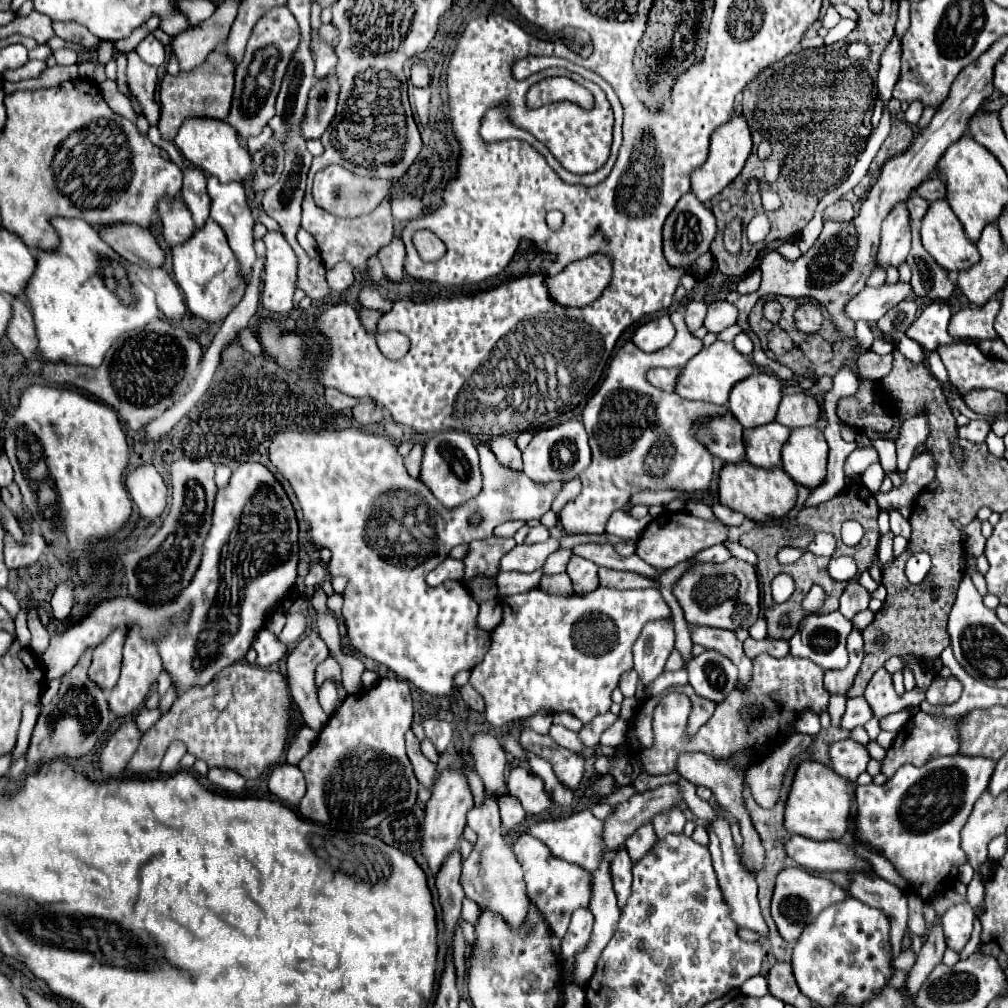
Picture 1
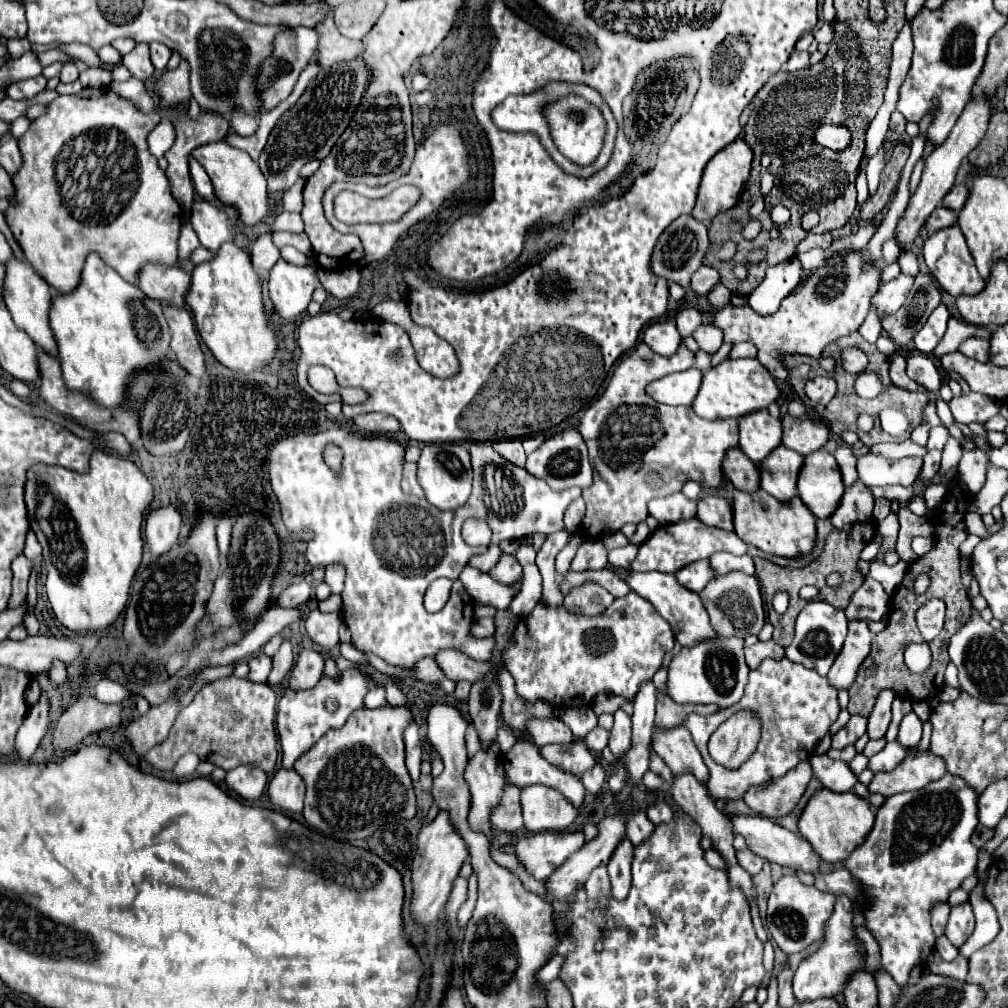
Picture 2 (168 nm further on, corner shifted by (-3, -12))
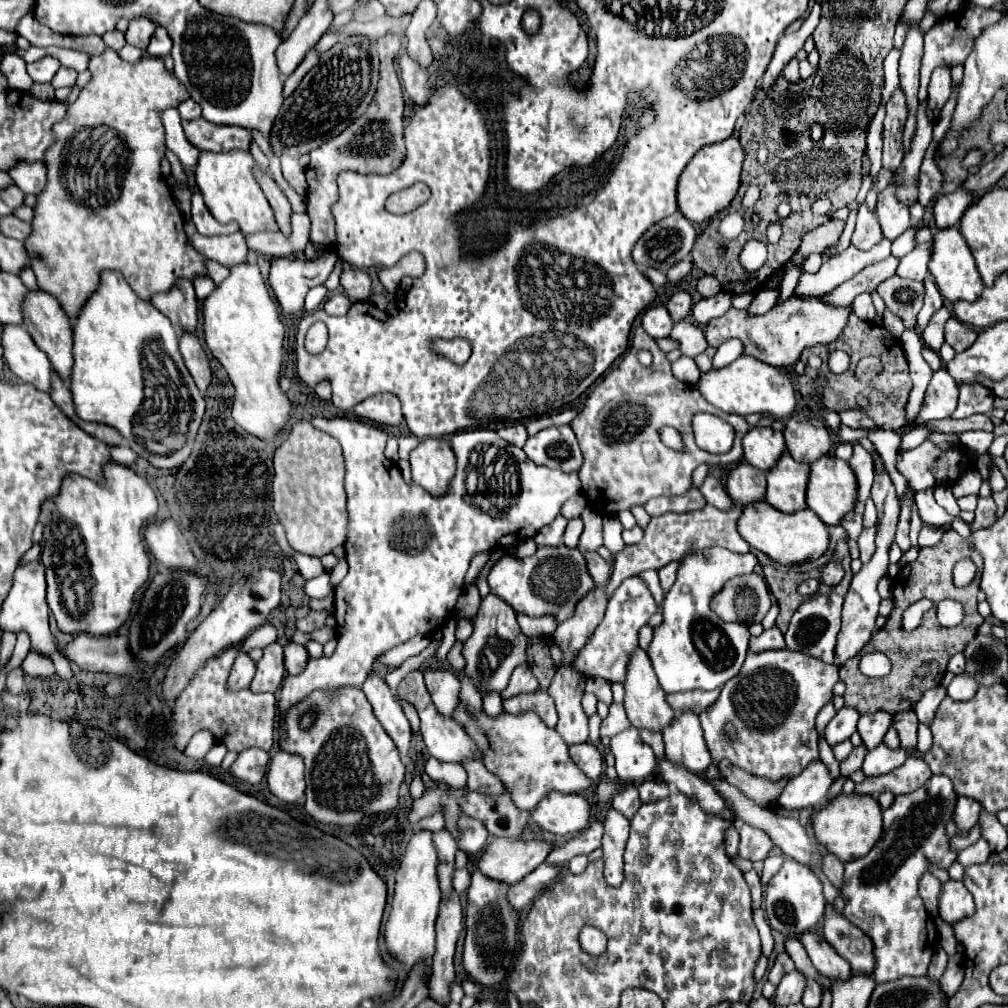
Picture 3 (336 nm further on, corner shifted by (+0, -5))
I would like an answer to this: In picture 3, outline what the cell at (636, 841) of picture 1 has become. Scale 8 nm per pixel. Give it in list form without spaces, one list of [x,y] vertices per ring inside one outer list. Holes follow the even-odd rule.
[[[625,788],[623,792],[619,792],[615,798],[613,798],[613,808],[617,810],[617,812],[621,812],[627,820],[631,820],[635,814],[637,814],[637,810],[641,808],[641,800],[639,800],[639,792],[637,792],[637,788]]]

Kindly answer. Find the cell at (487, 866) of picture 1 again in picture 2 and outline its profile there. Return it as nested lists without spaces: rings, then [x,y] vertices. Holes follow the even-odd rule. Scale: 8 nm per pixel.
[[[480,749],[472,759],[468,759],[464,779],[470,785],[472,793],[472,809],[468,821],[476,831],[482,831],[492,841],[494,835],[490,831],[490,811],[498,805],[502,797],[502,787],[506,783],[504,769],[494,749]]]

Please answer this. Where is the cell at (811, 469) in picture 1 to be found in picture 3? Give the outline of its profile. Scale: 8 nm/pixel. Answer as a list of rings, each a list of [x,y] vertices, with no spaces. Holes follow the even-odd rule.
[[[829,454],[809,468],[807,506],[825,524],[839,524],[843,512],[851,512],[851,500],[855,500],[855,474],[847,462]]]

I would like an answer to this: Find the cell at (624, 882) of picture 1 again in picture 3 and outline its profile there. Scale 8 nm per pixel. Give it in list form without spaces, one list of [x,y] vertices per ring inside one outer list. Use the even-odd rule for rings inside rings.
[[[613,808],[605,818],[605,834],[603,834],[603,862],[605,862],[605,880],[609,886],[617,888],[623,882],[623,852],[629,838],[629,822],[623,814]]]

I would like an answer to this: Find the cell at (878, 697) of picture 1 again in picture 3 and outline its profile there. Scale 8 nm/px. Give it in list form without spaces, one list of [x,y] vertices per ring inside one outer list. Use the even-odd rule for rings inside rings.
[[[879,710],[879,712],[873,712],[873,714],[863,714],[861,720],[859,720],[859,726],[857,726],[857,730],[863,738],[863,744],[867,744],[869,750],[875,748],[883,740],[891,722],[893,722],[893,716],[887,710]]]

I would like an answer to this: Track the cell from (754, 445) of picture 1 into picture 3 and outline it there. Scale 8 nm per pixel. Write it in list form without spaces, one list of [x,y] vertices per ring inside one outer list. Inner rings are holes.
[[[785,452],[775,468],[767,470],[767,494],[765,500],[781,512],[797,512],[807,508],[805,486],[807,486],[809,464],[797,462]]]

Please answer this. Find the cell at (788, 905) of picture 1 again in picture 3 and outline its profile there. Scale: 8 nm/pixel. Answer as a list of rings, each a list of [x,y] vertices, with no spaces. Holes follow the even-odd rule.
[[[785,858],[781,870],[771,878],[765,896],[765,918],[773,930],[779,934],[793,938],[797,934],[809,932],[815,924],[823,920],[827,900],[823,898],[823,884],[811,872],[811,868],[803,868],[803,864]]]

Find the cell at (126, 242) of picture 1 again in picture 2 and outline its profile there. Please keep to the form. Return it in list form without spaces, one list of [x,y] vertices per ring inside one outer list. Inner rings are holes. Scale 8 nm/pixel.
[[[148,263],[138,277],[138,287],[154,301],[186,307],[184,297],[190,287],[190,275],[186,275],[178,265],[166,267]]]

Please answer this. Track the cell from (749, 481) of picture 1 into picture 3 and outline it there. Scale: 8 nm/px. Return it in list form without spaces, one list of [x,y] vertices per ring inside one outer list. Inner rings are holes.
[[[765,500],[743,506],[737,530],[749,542],[751,548],[765,552],[771,560],[779,564],[801,564],[807,560],[817,560],[829,546],[827,526],[819,520],[819,516],[815,516],[815,512],[805,508],[795,514],[785,514],[777,512],[777,508],[773,508]]]

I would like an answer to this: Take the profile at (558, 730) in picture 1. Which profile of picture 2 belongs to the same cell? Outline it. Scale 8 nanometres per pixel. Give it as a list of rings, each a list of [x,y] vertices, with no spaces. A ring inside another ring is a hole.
[[[530,719],[530,723],[526,723],[526,729],[532,741],[538,743],[538,747],[574,741],[572,731],[564,723],[560,723],[560,719]]]

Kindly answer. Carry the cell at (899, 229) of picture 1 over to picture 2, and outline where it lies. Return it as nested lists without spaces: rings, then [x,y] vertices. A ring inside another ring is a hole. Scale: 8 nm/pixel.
[[[988,97],[970,99],[970,103],[966,103],[966,111],[962,111],[962,115],[958,117],[958,123],[954,125],[954,131],[950,131],[950,139],[946,139],[946,143],[942,143],[942,147],[936,147],[936,151],[926,159],[920,187],[914,193],[914,197],[910,199],[910,205],[908,205],[906,213],[900,217],[898,227],[896,227],[896,241],[900,245],[910,245],[916,239],[916,235],[918,235],[920,227],[924,225],[924,221],[928,219],[928,215],[940,205],[944,195],[950,191],[950,187],[954,185],[956,173],[960,169],[960,163],[982,141],[982,137],[988,129],[990,115],[992,115],[992,101]]]

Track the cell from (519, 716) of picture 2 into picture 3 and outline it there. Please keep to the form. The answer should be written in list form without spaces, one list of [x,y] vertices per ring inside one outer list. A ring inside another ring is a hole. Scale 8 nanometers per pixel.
[[[521,664],[521,666],[517,666],[513,670],[509,686],[503,690],[503,700],[513,698],[513,696],[523,694],[523,692],[535,692],[535,690],[539,690],[539,682],[531,674],[531,666],[529,664]]]

